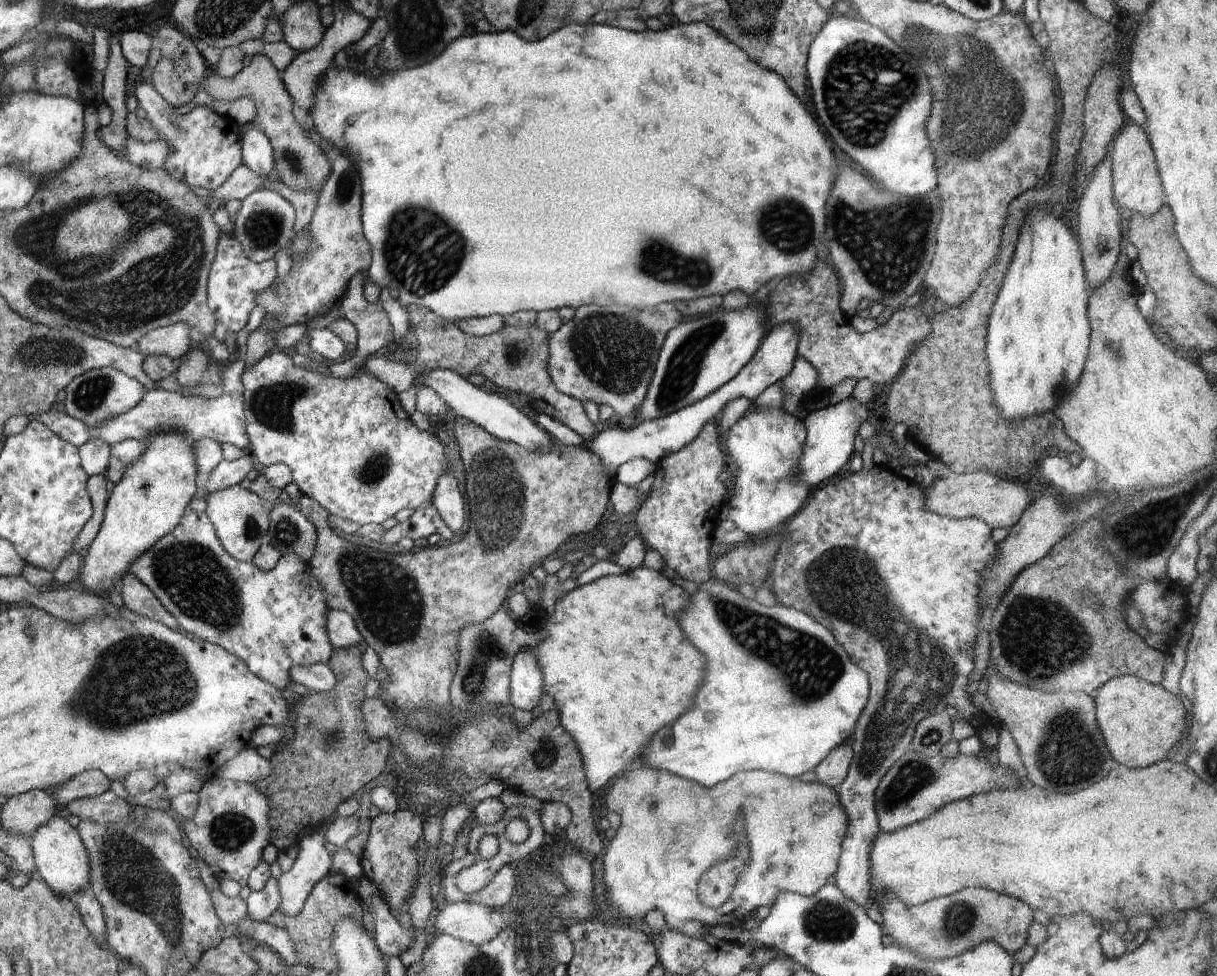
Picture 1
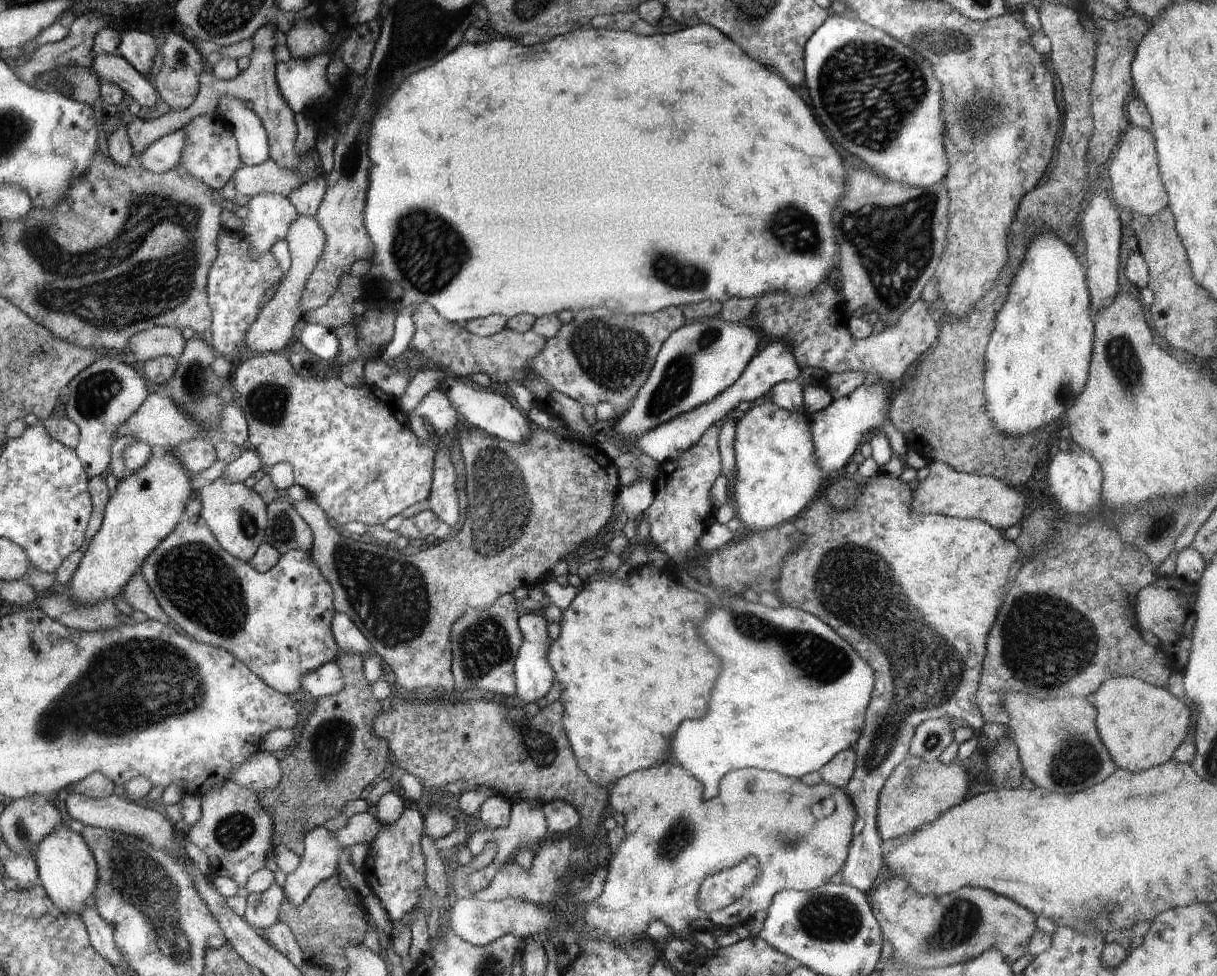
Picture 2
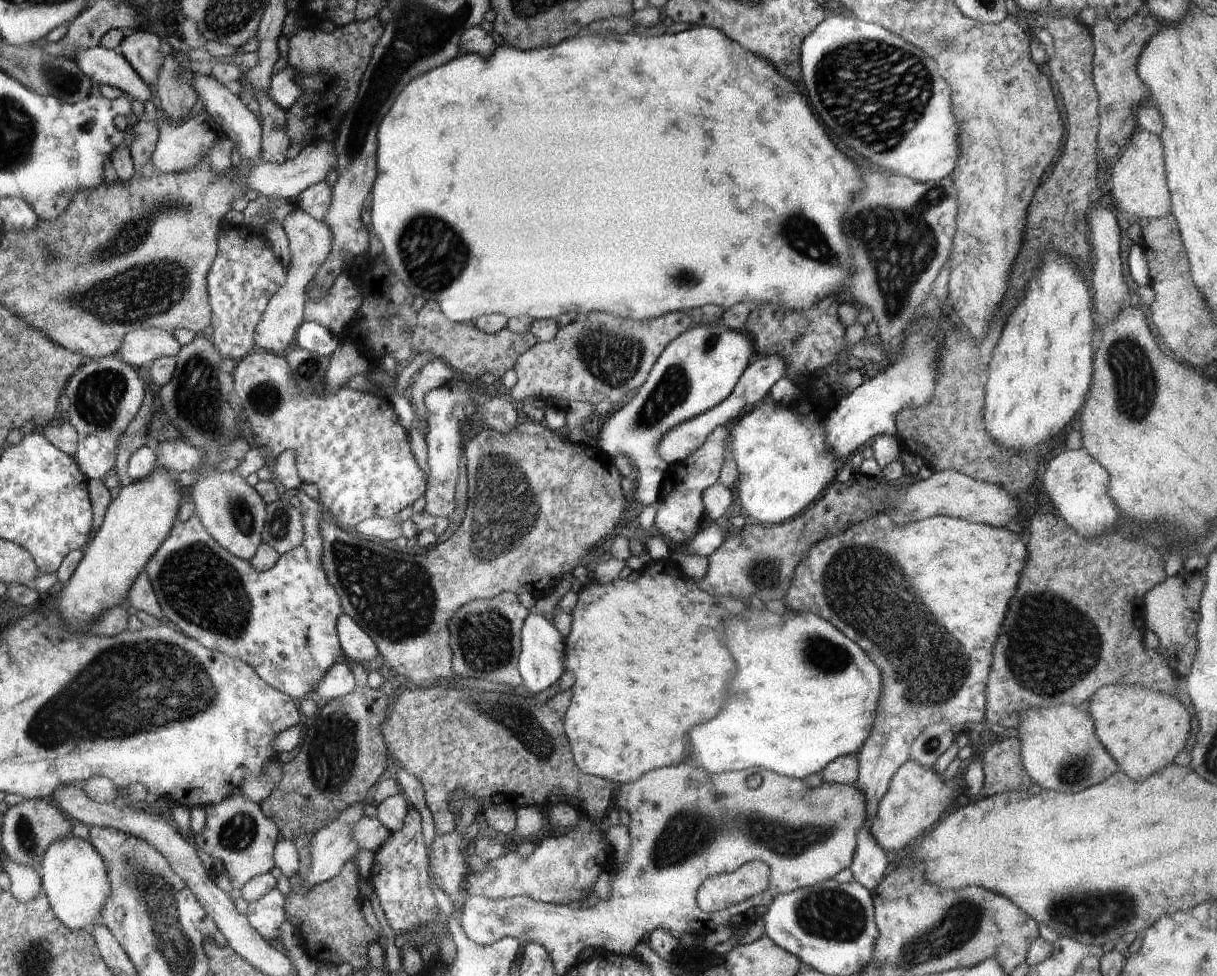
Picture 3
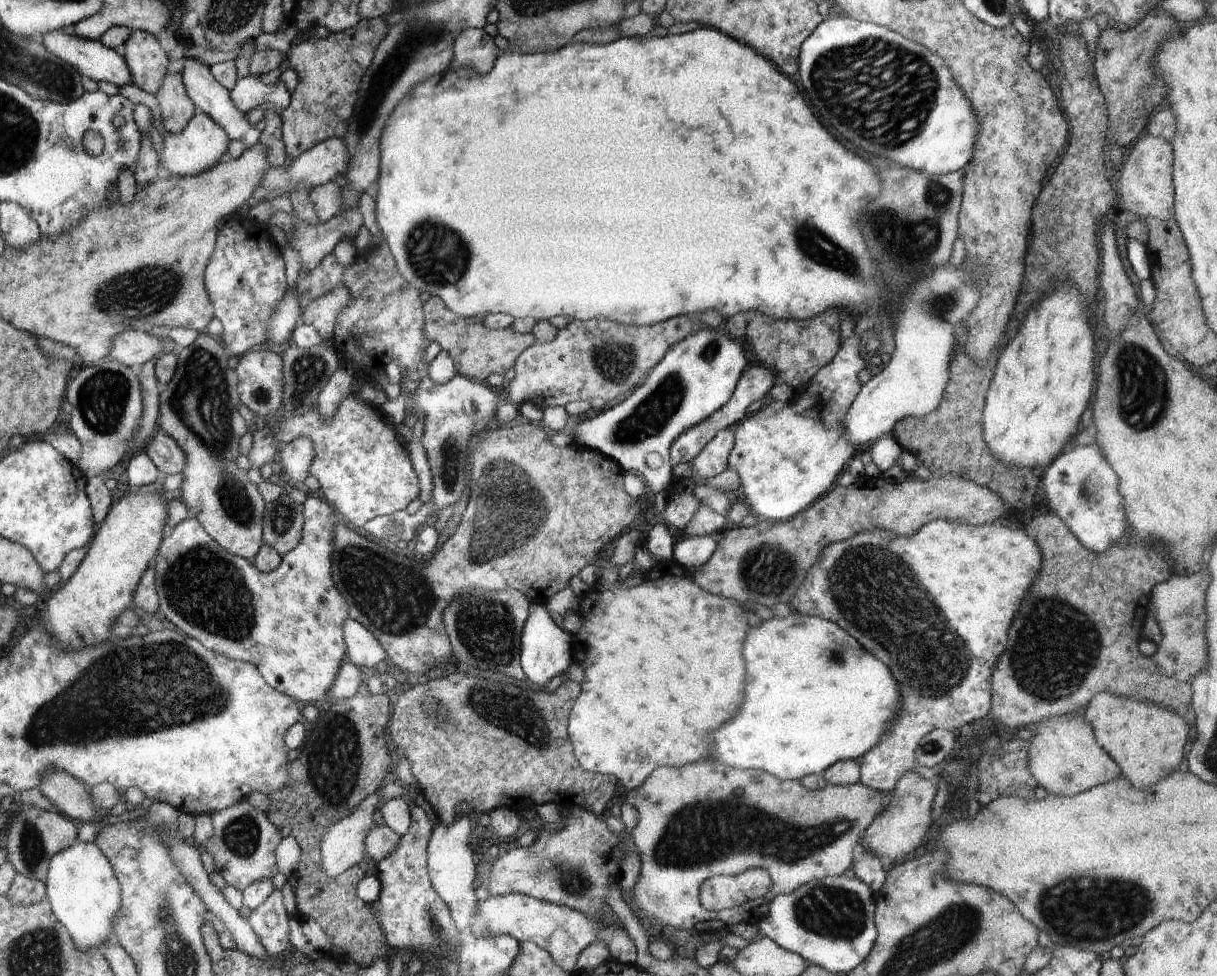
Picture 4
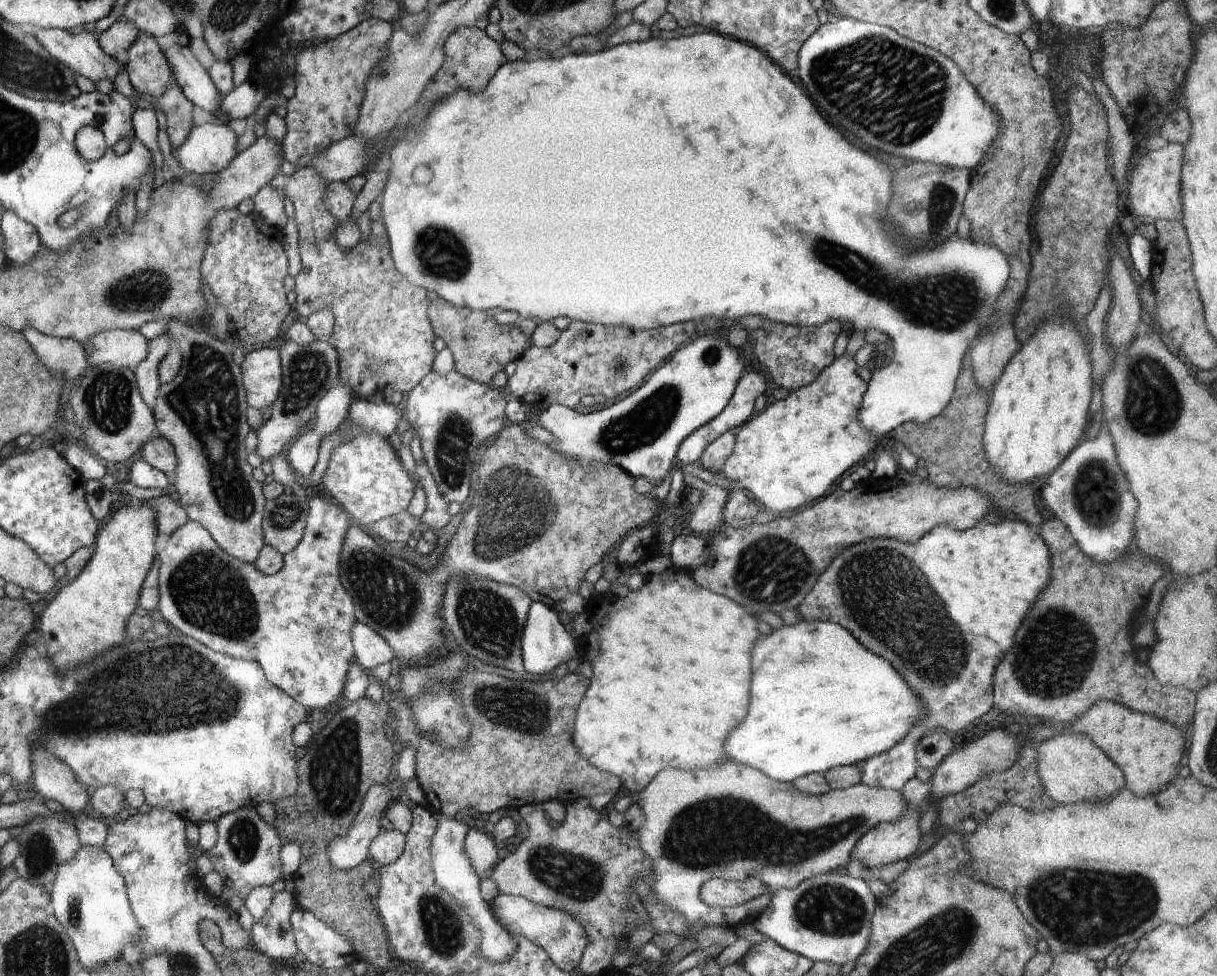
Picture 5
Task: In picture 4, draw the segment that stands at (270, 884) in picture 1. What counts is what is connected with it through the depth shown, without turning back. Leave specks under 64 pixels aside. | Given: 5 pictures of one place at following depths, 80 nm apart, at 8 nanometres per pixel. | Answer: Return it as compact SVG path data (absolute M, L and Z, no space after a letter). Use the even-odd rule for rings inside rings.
M274 890L260 908L250 912L250 926L270 956L283 957L286 950L293 950L290 944L289 918L280 890Z

